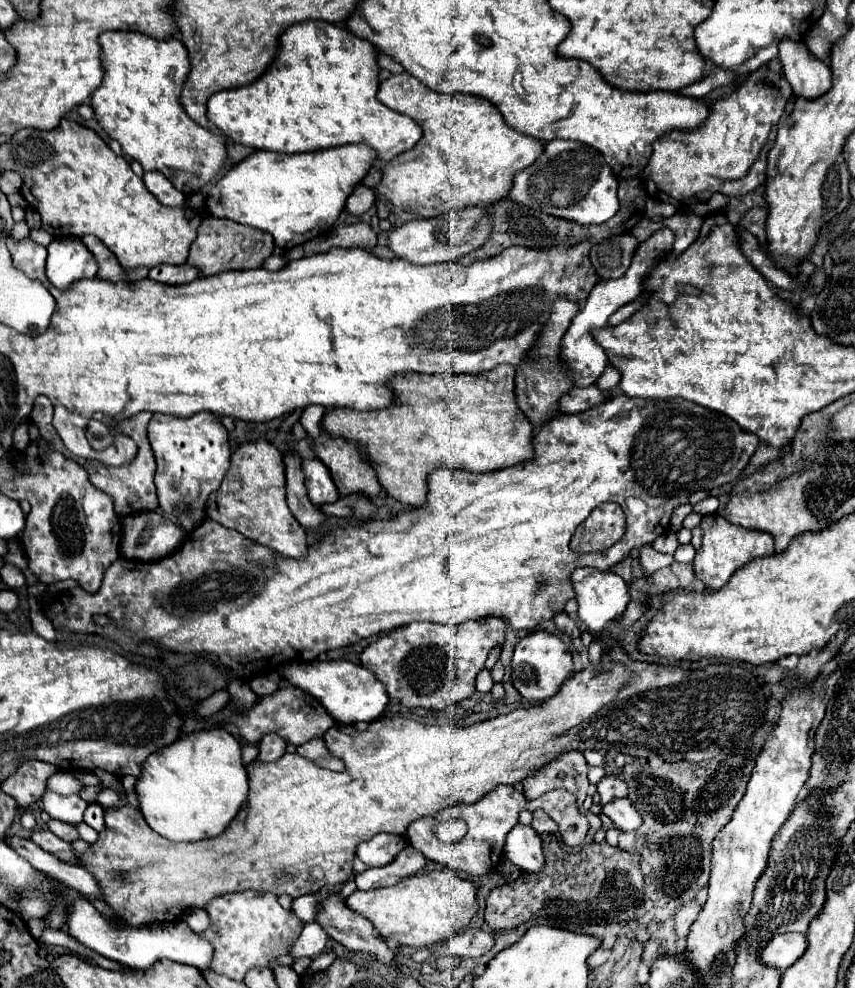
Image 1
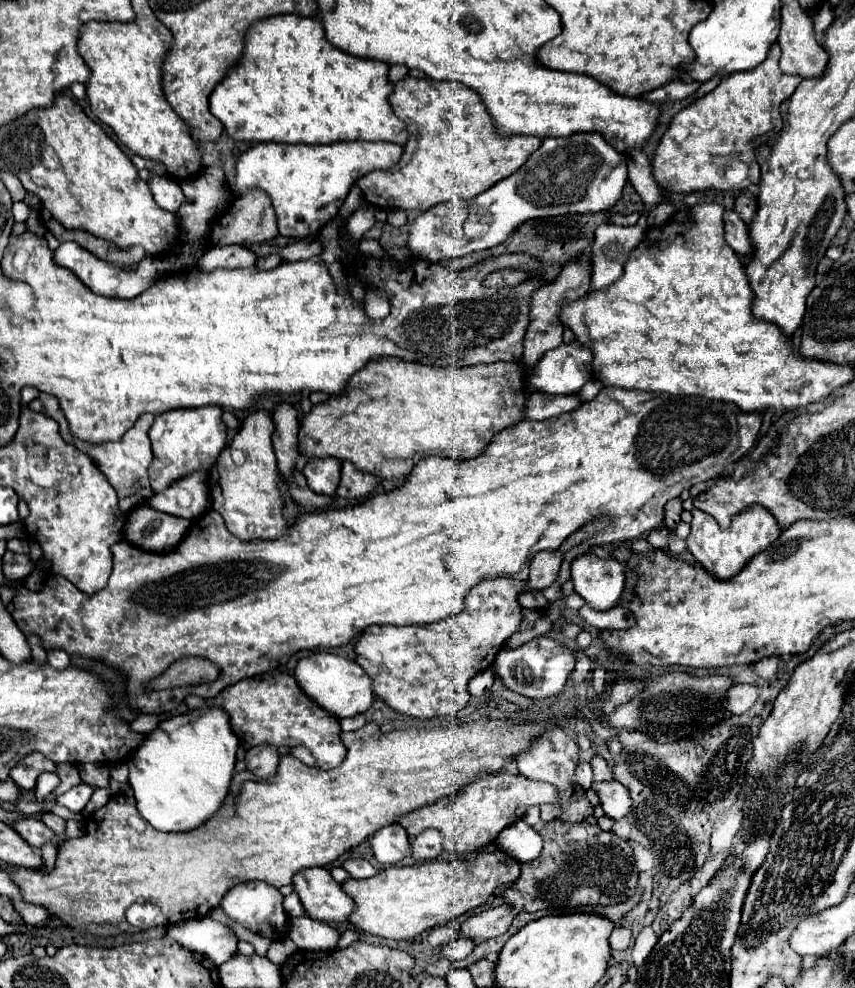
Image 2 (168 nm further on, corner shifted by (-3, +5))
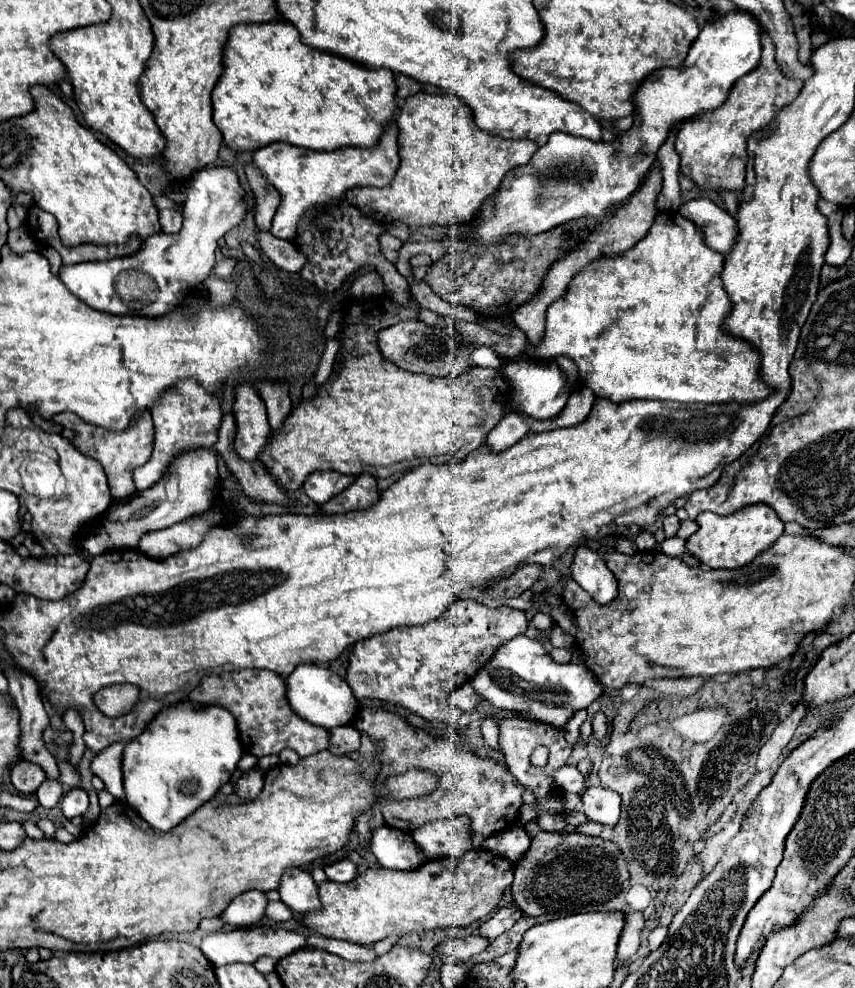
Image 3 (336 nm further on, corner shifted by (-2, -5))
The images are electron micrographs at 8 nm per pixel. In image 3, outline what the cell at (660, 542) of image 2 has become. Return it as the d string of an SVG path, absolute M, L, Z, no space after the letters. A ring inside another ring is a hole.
M647 530L639 532L635 544L637 544L637 548L639 548L641 552L651 552L651 550L657 548L657 540L655 540L655 536L653 536L651 532L647 532Z

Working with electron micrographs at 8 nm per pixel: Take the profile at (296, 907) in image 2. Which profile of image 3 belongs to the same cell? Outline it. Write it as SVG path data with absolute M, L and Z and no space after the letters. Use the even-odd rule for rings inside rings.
M269 902L267 908L267 916L275 922L287 922L293 918L293 912L283 904L283 902Z

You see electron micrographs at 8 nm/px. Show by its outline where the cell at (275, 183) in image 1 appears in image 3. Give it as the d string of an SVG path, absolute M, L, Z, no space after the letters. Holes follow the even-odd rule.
M389 124L385 136L379 140L377 148L339 148L335 152L313 152L297 148L291 144L269 144L253 154L253 166L263 174L263 178L281 192L281 204L273 218L271 234L283 240L295 240L299 222L303 214L311 210L325 210L335 200L339 202L347 190L355 186L387 186L391 184L397 168L397 126Z

